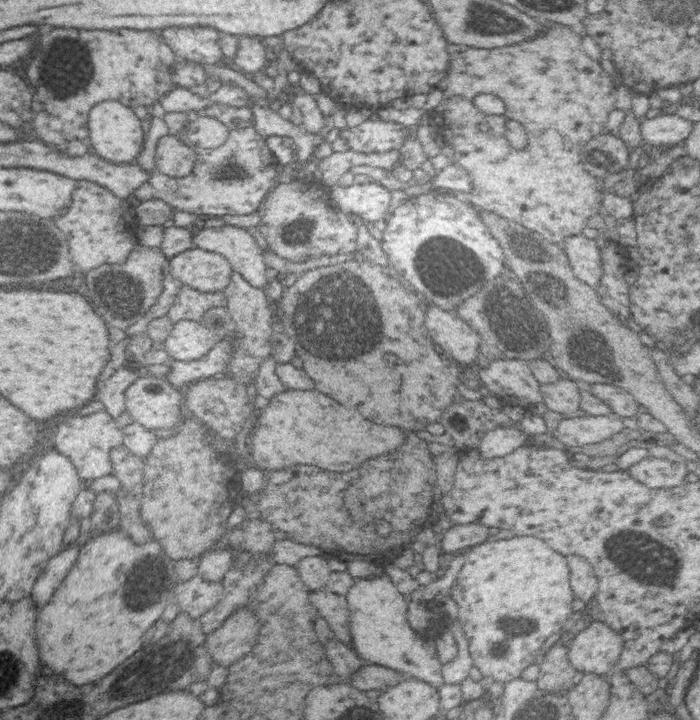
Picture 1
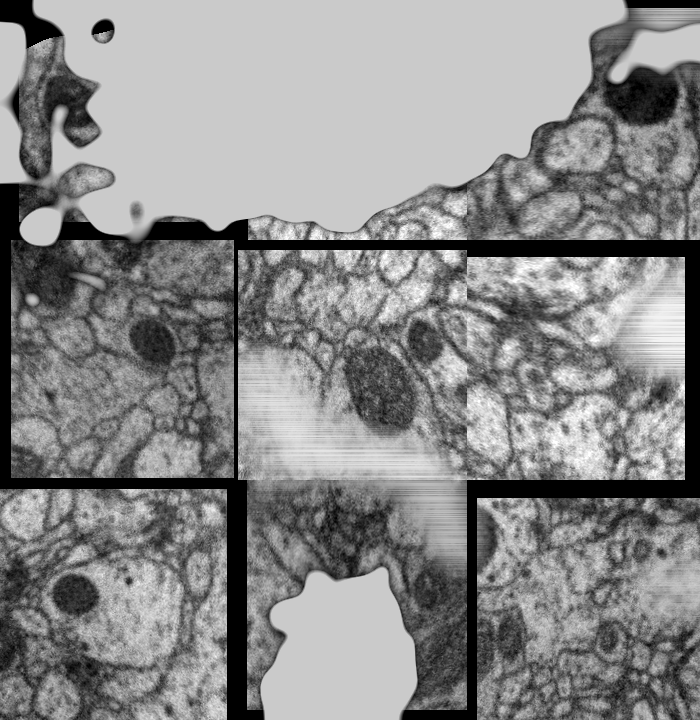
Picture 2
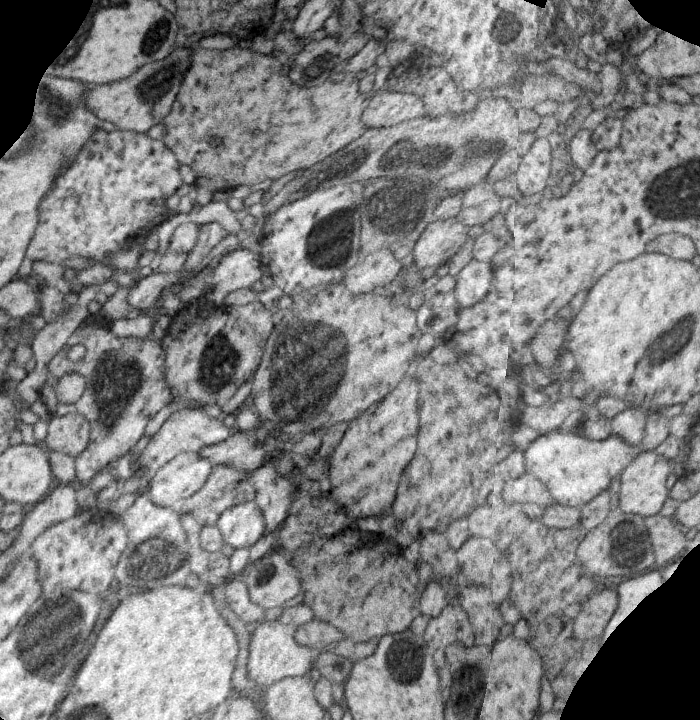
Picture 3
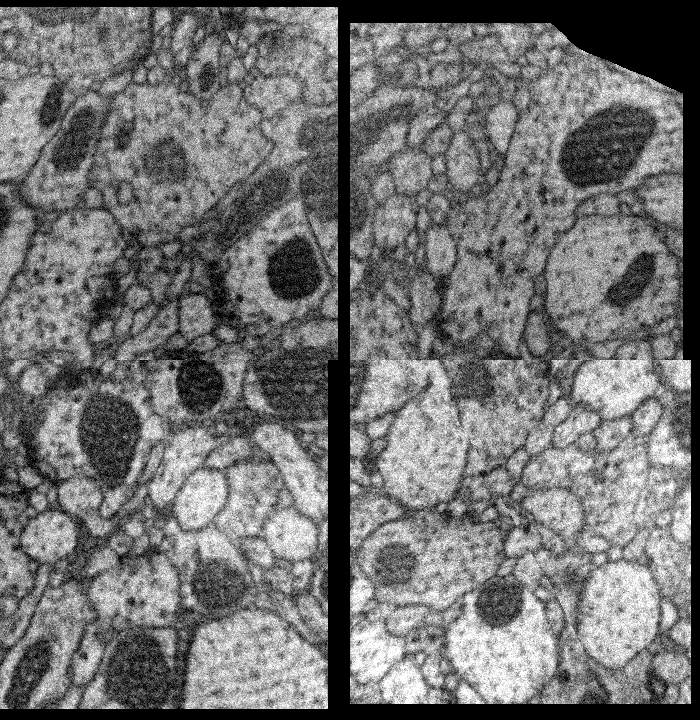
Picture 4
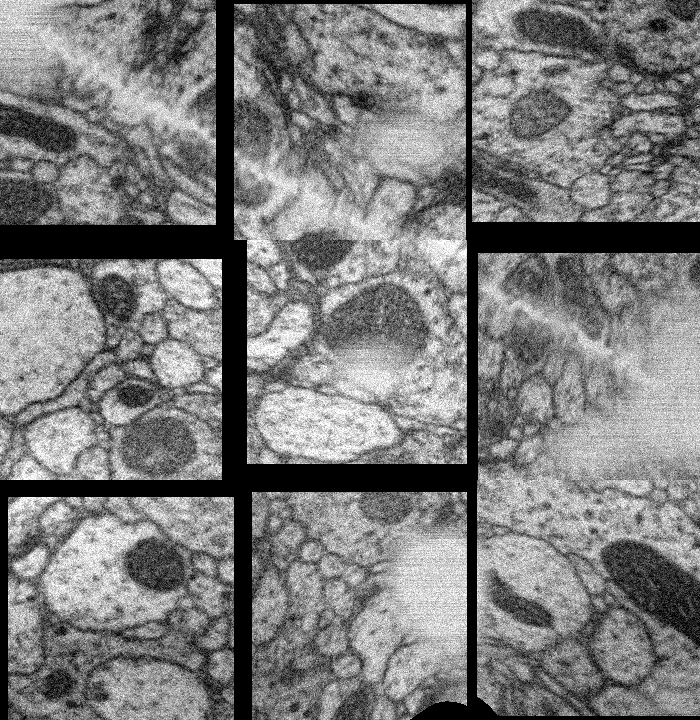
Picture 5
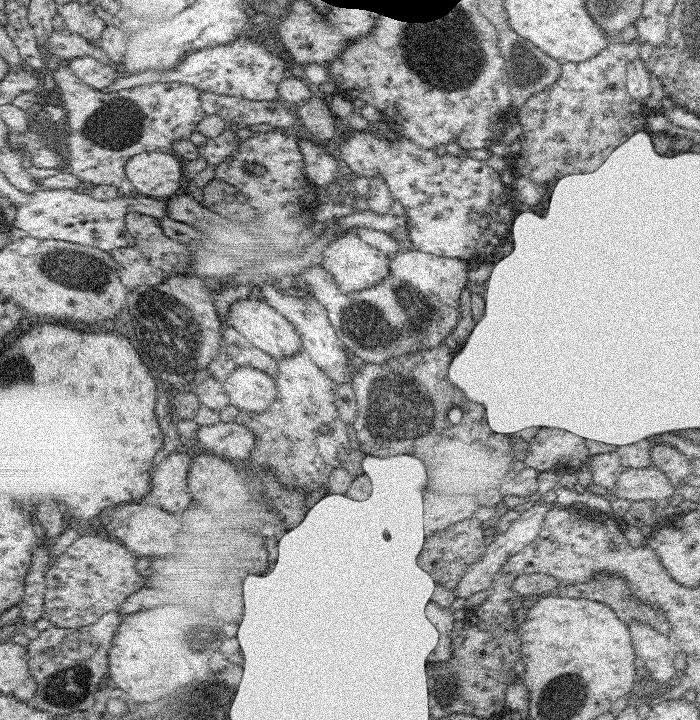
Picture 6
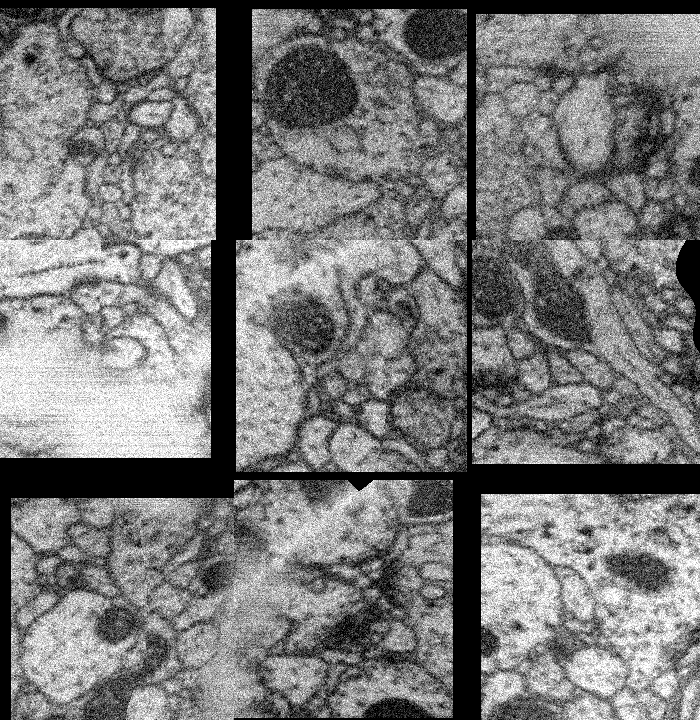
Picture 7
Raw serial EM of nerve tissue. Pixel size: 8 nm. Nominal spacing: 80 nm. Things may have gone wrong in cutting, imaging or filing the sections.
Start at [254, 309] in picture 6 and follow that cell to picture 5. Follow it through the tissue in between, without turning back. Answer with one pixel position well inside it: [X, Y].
[185, 285]

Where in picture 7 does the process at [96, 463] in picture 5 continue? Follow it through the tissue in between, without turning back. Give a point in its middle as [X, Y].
[95, 542]

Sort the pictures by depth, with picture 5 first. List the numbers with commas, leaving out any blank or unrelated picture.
5, 4, 3, 1, 7, 2, 6

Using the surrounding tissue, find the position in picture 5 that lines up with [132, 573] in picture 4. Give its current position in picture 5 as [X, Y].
[108, 187]

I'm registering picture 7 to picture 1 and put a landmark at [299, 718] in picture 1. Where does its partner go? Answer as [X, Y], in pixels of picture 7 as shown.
[503, 237]

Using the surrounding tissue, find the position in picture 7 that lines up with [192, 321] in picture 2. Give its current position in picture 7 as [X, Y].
[212, 539]

